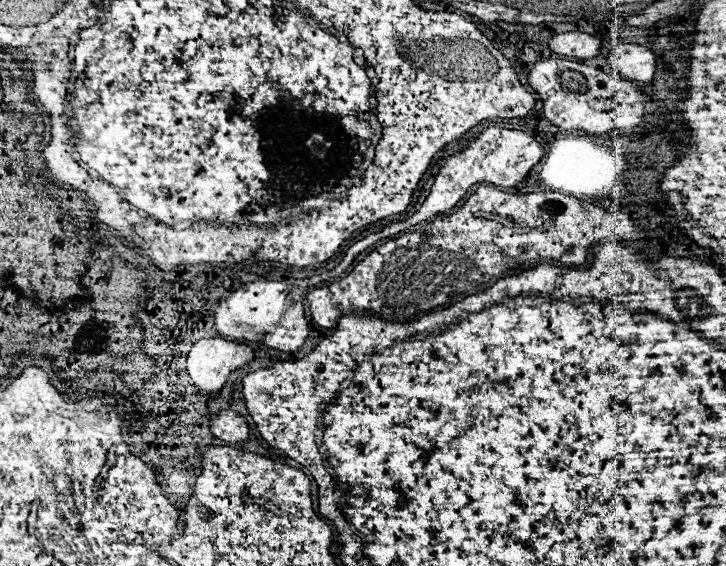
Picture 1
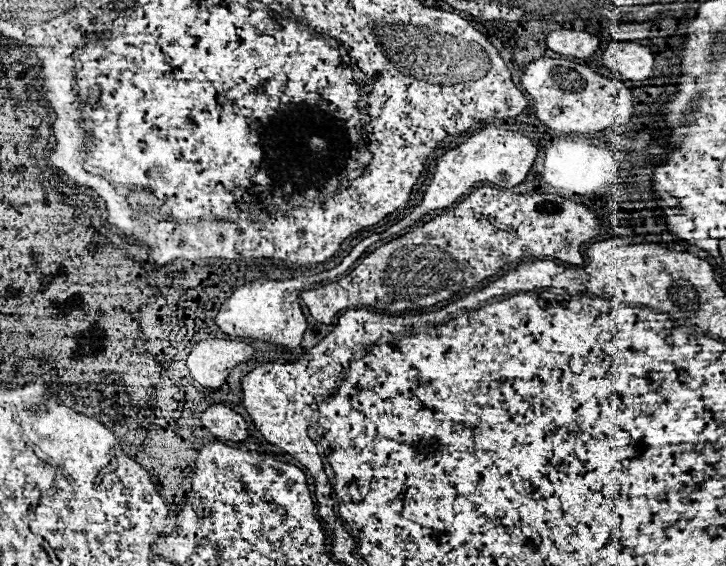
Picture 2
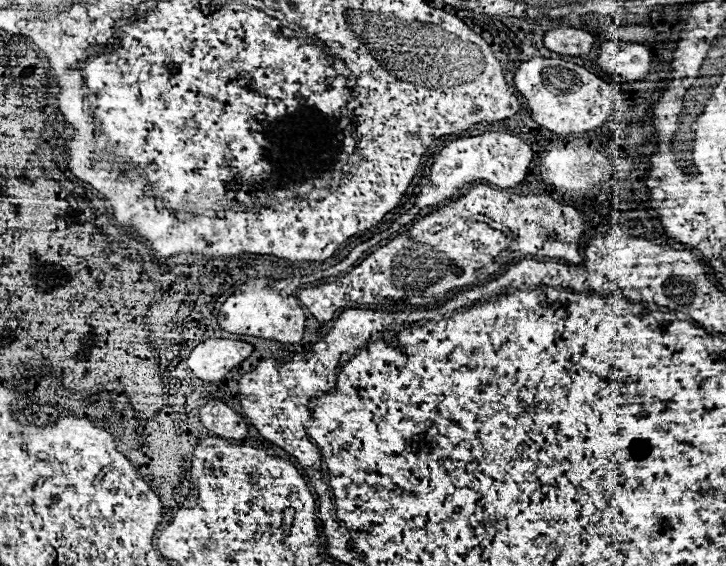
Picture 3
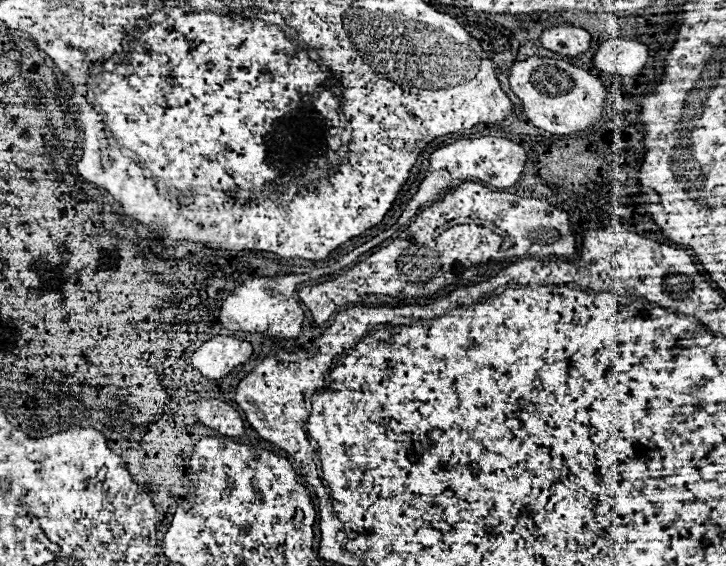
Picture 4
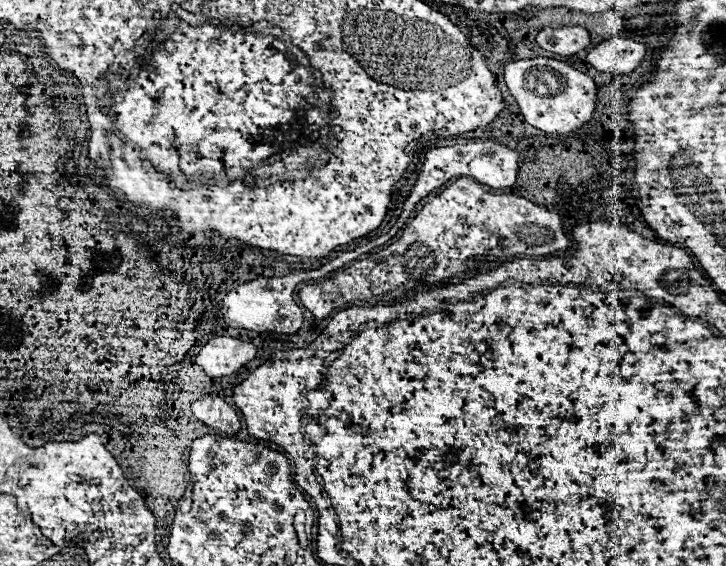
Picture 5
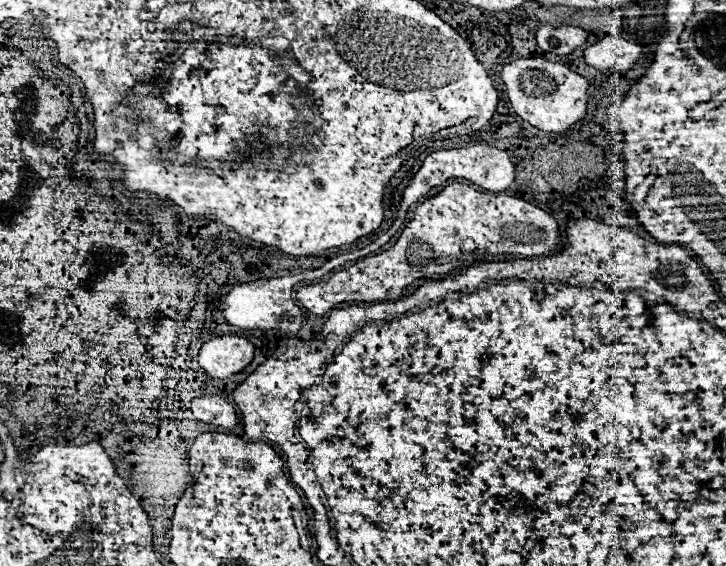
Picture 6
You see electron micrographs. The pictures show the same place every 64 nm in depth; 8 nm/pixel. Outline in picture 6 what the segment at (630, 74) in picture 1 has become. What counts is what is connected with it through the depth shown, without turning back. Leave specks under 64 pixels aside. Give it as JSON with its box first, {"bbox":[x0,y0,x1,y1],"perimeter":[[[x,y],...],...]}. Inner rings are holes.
{"bbox":[584,36,640,70],"perimeter":[[[608,36],[584,48],[584,62],[598,70],[628,70],[640,58],[640,46],[620,38]]]}

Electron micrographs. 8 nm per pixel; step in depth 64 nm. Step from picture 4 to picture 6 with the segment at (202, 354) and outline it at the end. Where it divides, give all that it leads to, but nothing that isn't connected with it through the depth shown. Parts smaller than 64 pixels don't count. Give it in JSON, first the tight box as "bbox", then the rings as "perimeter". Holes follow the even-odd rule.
{"bbox":[198,336,255,378],"perimeter":[[[218,336],[202,344],[198,362],[212,378],[230,378],[246,370],[254,360],[255,347],[238,336]]]}

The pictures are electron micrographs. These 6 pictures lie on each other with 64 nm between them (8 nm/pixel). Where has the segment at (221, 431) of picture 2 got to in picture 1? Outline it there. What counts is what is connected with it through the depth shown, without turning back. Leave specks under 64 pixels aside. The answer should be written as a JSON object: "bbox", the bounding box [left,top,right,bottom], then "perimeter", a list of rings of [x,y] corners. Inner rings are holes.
{"bbox":[210,410,248,442],"perimeter":[[[220,410],[214,418],[210,418],[210,430],[216,438],[226,442],[244,442],[248,440],[248,424],[234,410]]]}

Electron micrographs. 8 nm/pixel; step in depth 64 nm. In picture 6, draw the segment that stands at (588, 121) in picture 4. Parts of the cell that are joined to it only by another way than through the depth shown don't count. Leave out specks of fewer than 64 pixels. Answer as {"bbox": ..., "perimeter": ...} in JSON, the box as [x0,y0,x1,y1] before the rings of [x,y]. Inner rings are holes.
{"bbox":[500,58,588,132],"perimeter":[[[520,58],[506,64],[500,78],[506,84],[508,100],[516,114],[538,130],[564,132],[568,126],[586,116],[588,80],[558,62],[546,58]]]}

